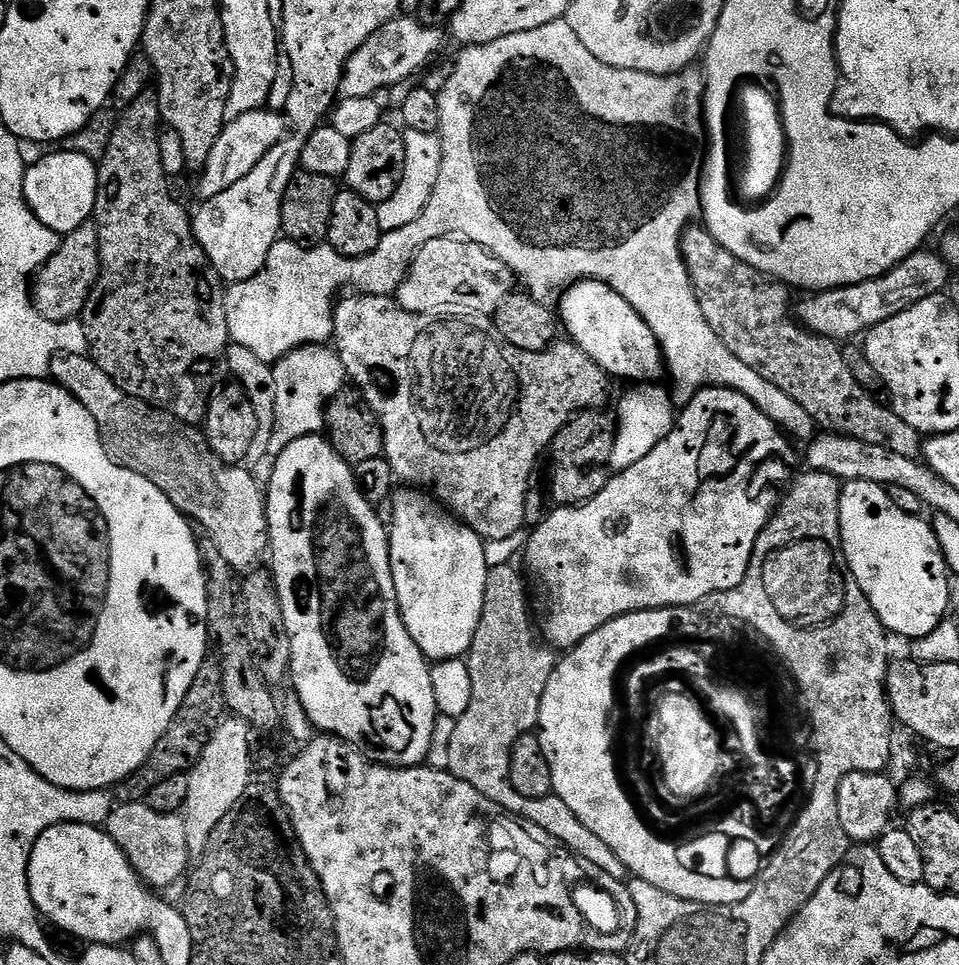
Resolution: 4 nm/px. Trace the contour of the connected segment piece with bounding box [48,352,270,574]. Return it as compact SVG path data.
M57 352L52 357L48 371L55 383L62 385L69 394L78 398L78 402L82 402L82 406L86 406L86 410L90 410L90 418L94 418L98 426L100 441L104 443L104 449L112 463L134 470L134 474L142 474L147 480L154 482L154 486L158 486L158 490L162 490L162 494L170 498L178 511L204 527L203 531L211 536L218 550L222 550L232 569L240 574L247 573L255 565L252 563L256 556L263 552L265 555L269 551L266 496L261 485L260 488L256 485L256 480L247 472L247 467L222 462L222 458L218 458L218 454L210 450L208 440L199 427L187 424L153 404L128 396L87 355L75 356L69 352Z

